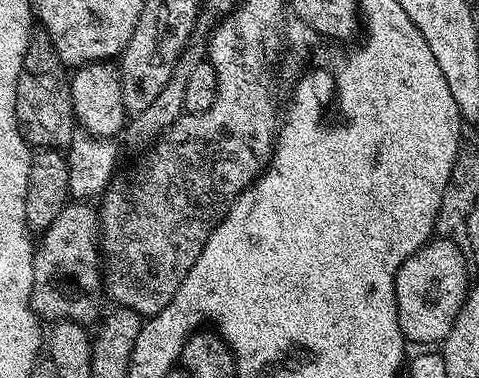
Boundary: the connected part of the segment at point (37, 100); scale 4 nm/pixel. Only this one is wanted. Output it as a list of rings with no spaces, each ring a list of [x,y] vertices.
[[[45,36],[35,37],[26,49],[16,84],[16,120],[27,143],[34,148],[66,148],[74,135],[76,119],[68,74]]]

